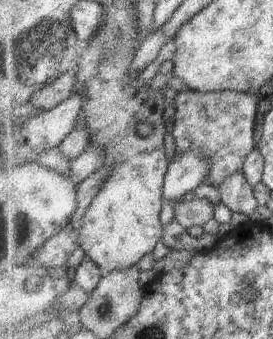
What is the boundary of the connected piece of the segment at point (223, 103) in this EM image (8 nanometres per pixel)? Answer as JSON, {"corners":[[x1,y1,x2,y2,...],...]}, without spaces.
{"corners":[[191,89,178,92,173,100,175,119,172,136,174,153,169,162,187,151,202,151,208,159,209,174,204,184,219,190,227,177,243,172,247,155,255,148,255,116,257,116,257,92,215,91,202,93]]}

